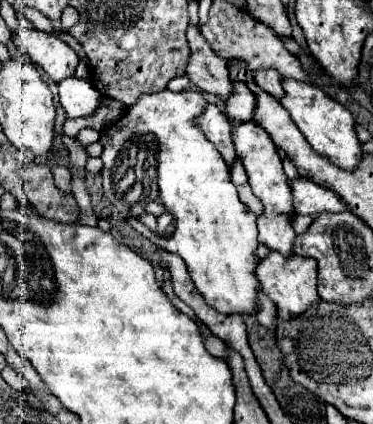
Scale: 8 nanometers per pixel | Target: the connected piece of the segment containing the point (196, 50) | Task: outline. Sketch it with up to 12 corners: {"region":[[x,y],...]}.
{"region":[[198,27],[186,39],[190,83],[222,101],[230,97],[226,61],[210,49]]}

